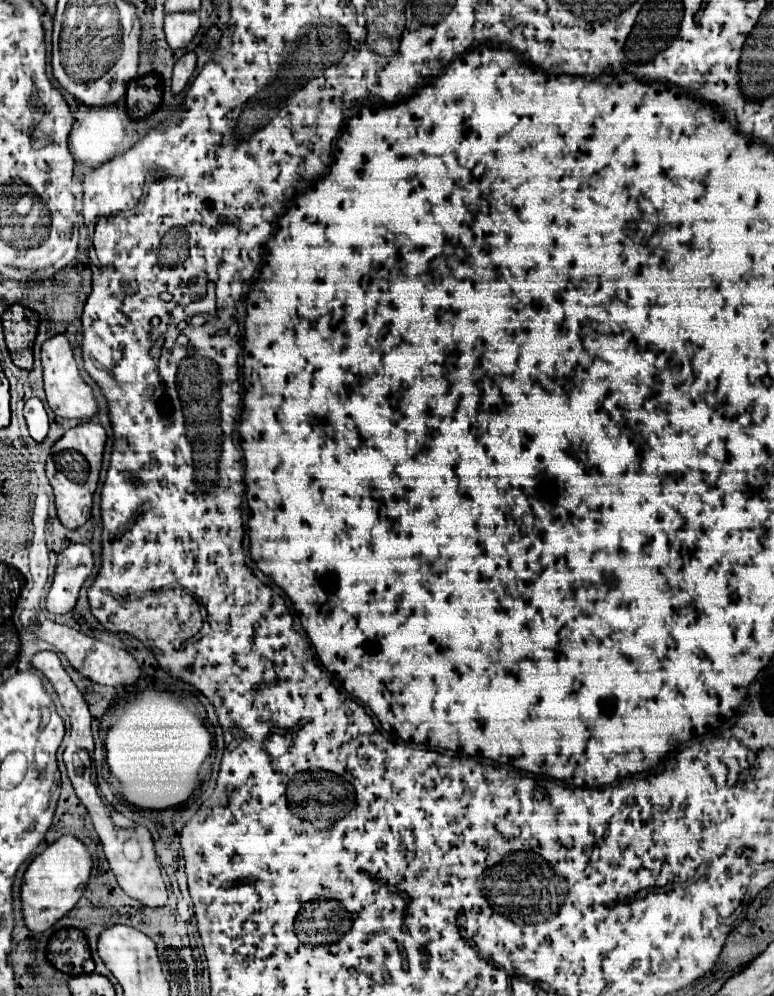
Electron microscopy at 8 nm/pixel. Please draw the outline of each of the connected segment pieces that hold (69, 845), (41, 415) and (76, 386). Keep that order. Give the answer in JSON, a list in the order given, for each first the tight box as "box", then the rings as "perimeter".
[{"box":[22,834,92,932],"perimeter":[[[64,834],[62,838],[52,842],[40,856],[32,860],[32,864],[24,874],[22,912],[26,926],[32,932],[44,932],[62,916],[66,916],[82,898],[90,878],[90,870],[92,870],[92,860],[88,856],[88,848],[84,848],[84,844],[76,840],[76,836]]]},{"box":[24,398,48,442],"perimeter":[[[30,398],[24,406],[24,418],[30,430],[30,436],[36,442],[42,442],[48,436],[48,414],[40,398]]]},{"box":[42,334,98,420],"perimeter":[[[60,334],[42,344],[42,366],[44,366],[44,390],[46,400],[56,416],[76,418],[76,420],[92,420],[98,414],[98,402],[94,398],[92,388],[82,380],[72,348],[68,340]]]}]

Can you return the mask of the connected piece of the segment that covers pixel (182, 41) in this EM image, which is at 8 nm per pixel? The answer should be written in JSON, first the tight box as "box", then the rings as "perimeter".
{"box":[164,14,198,50],"perimeter":[[[172,14],[164,18],[166,42],[172,50],[186,48],[198,32],[198,16],[196,14]]]}

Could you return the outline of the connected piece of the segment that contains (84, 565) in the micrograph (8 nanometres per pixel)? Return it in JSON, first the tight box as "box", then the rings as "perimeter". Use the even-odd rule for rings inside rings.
{"box":[46,544,94,614],"perimeter":[[[70,544],[58,554],[54,584],[46,596],[46,608],[52,614],[68,614],[76,602],[82,584],[94,568],[92,550],[86,544]]]}

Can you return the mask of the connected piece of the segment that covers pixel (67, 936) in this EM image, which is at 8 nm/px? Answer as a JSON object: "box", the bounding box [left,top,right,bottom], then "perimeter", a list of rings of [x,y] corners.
{"box":[48,928,94,976],"perimeter":[[[62,928],[50,938],[48,960],[60,972],[66,972],[70,976],[94,972],[94,960],[86,934],[78,928]]]}

